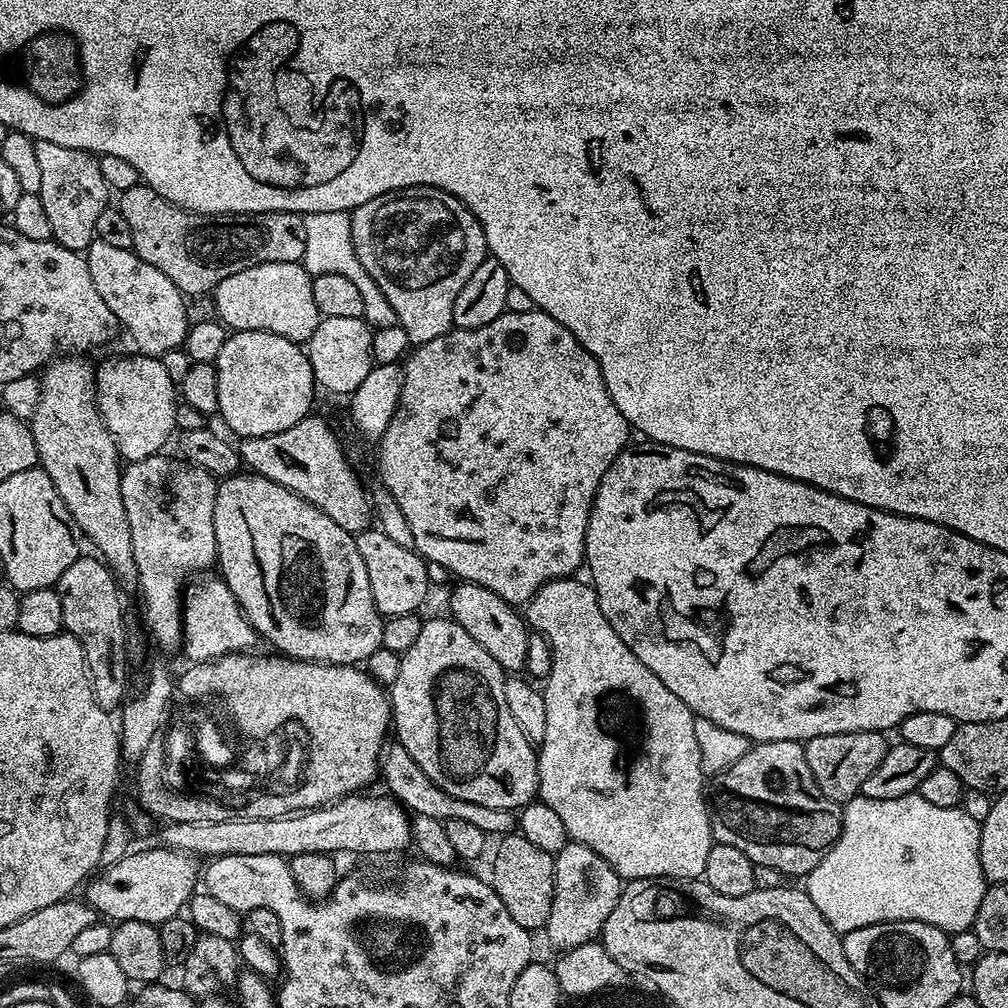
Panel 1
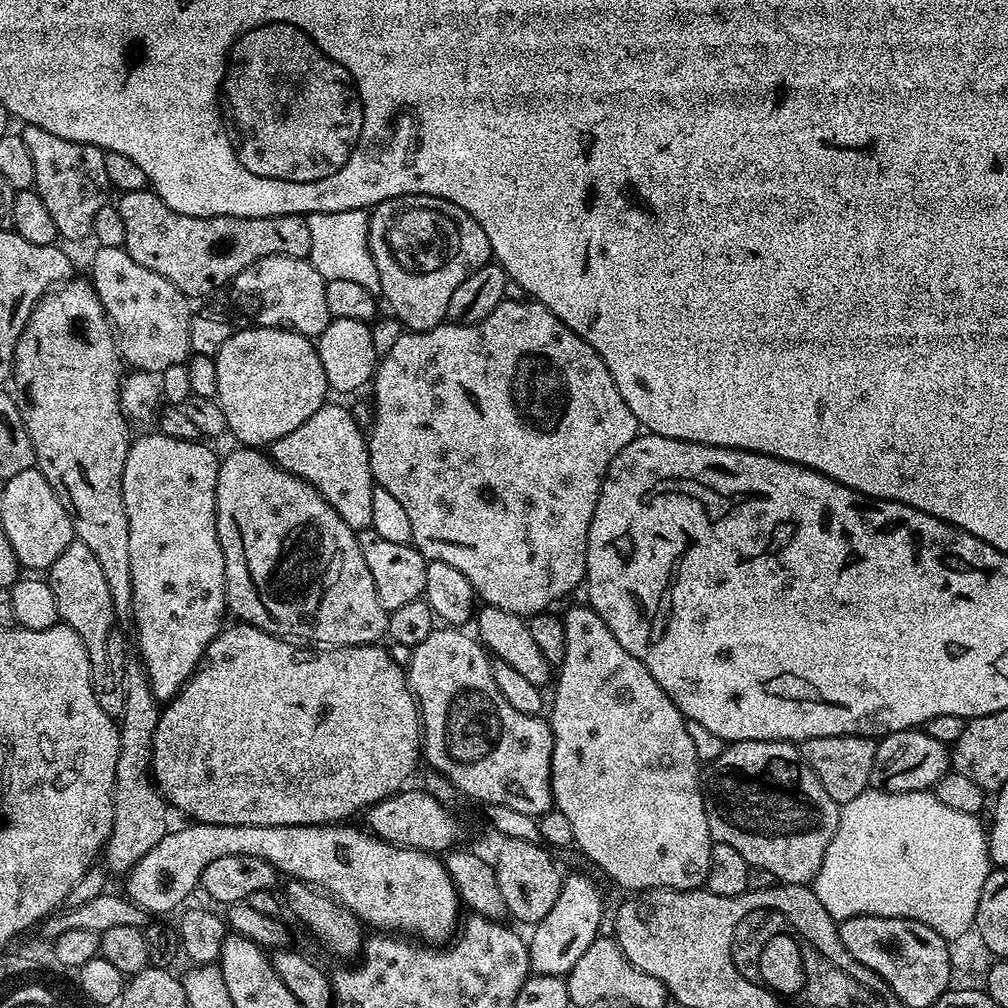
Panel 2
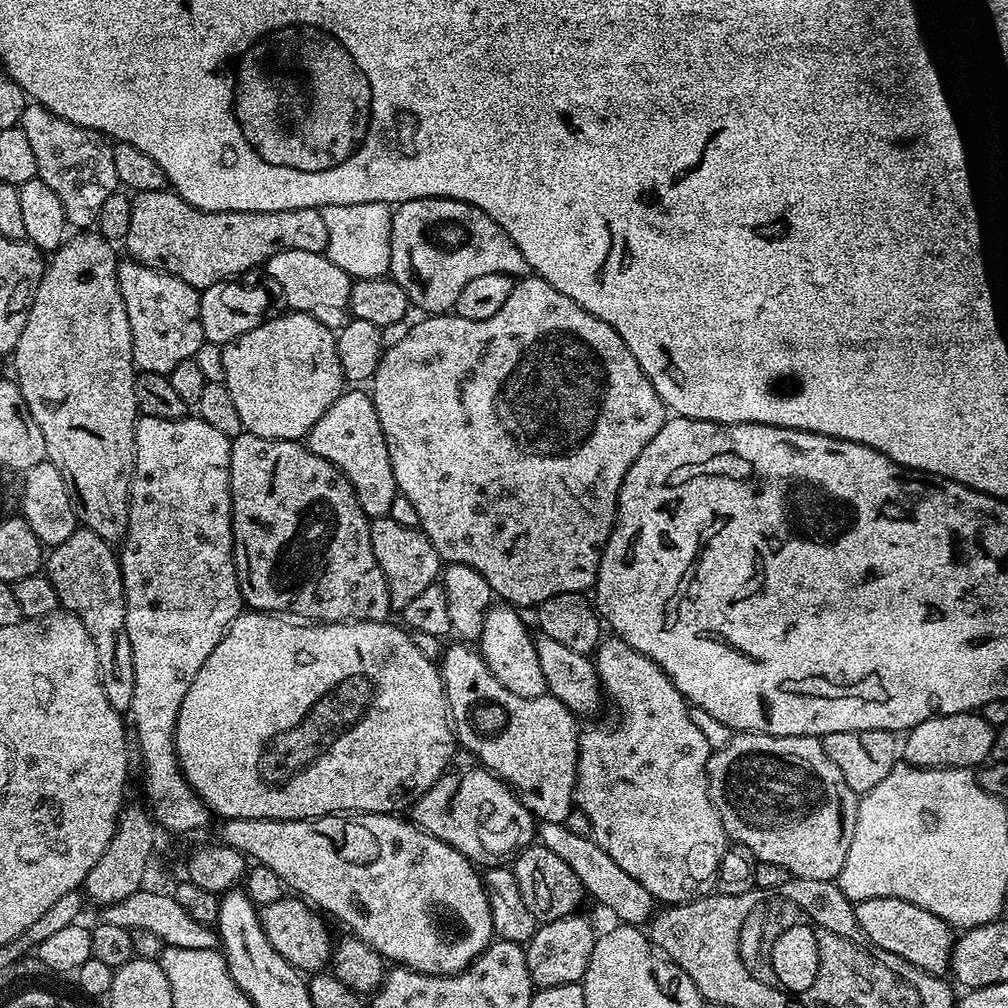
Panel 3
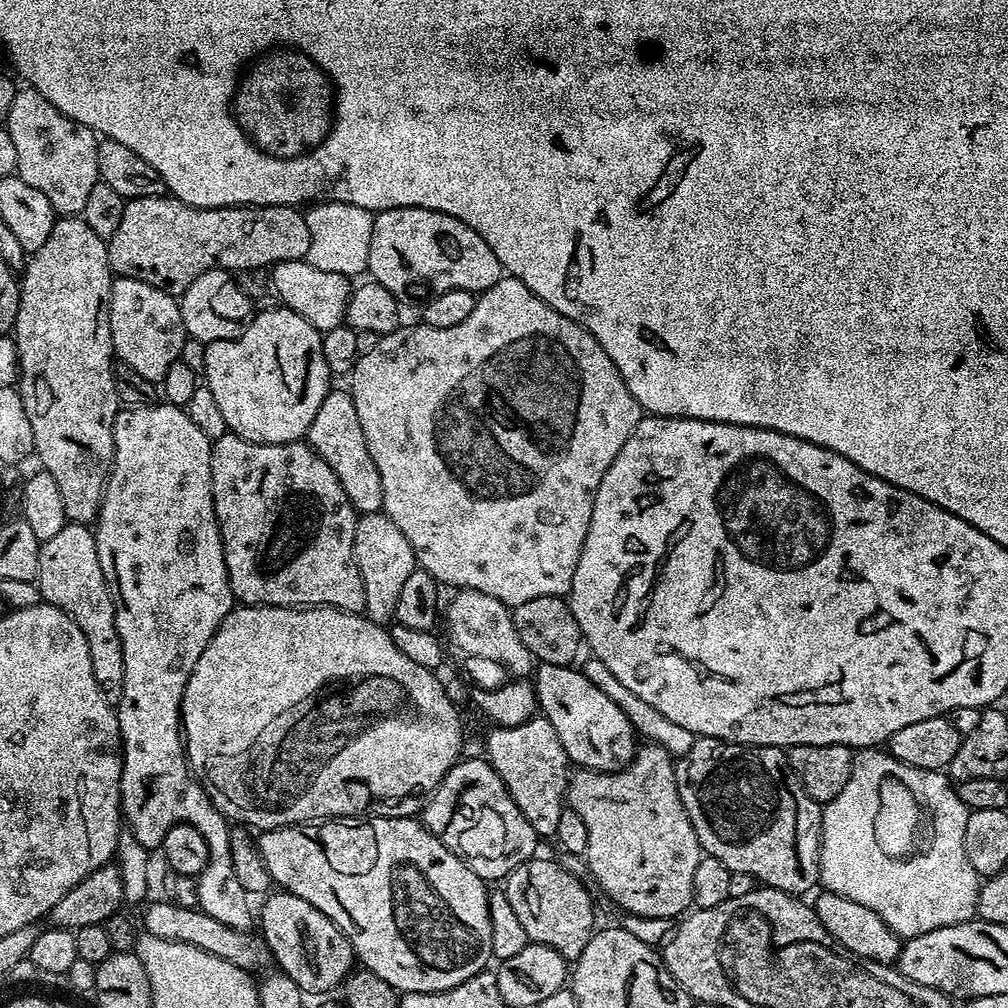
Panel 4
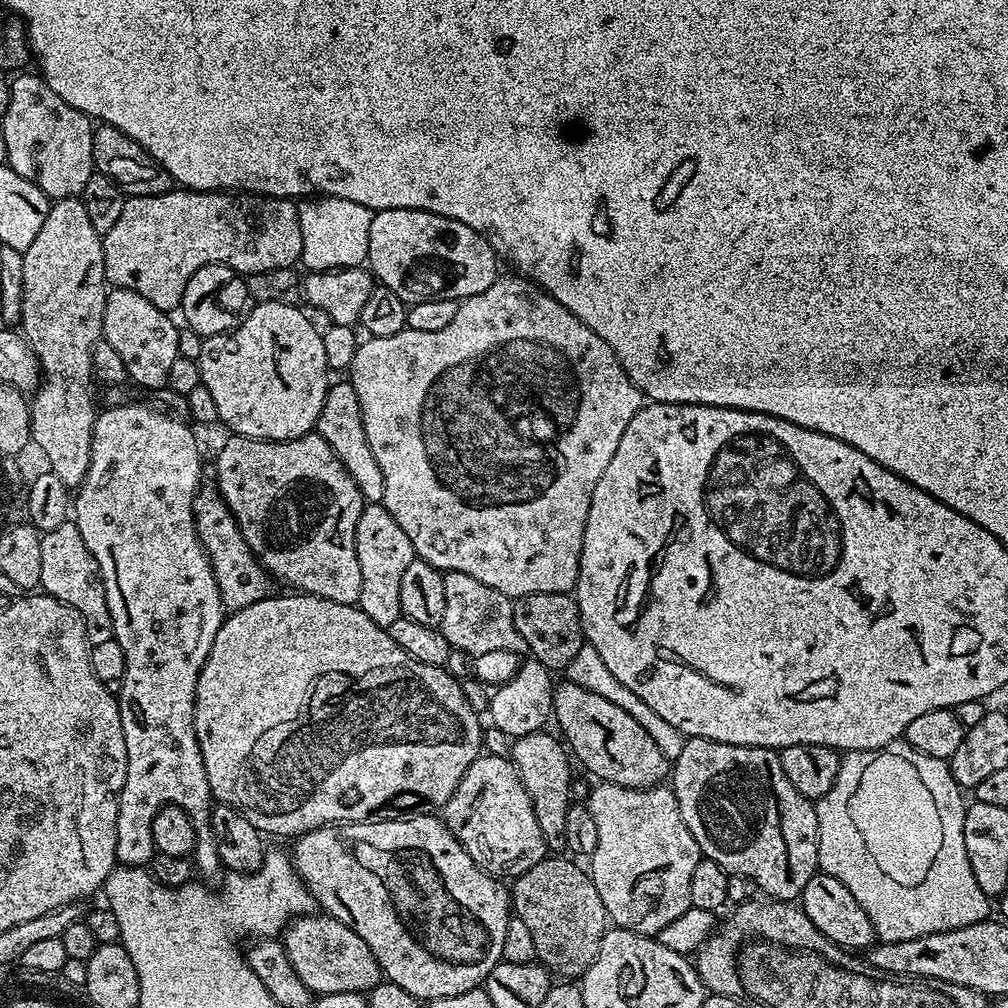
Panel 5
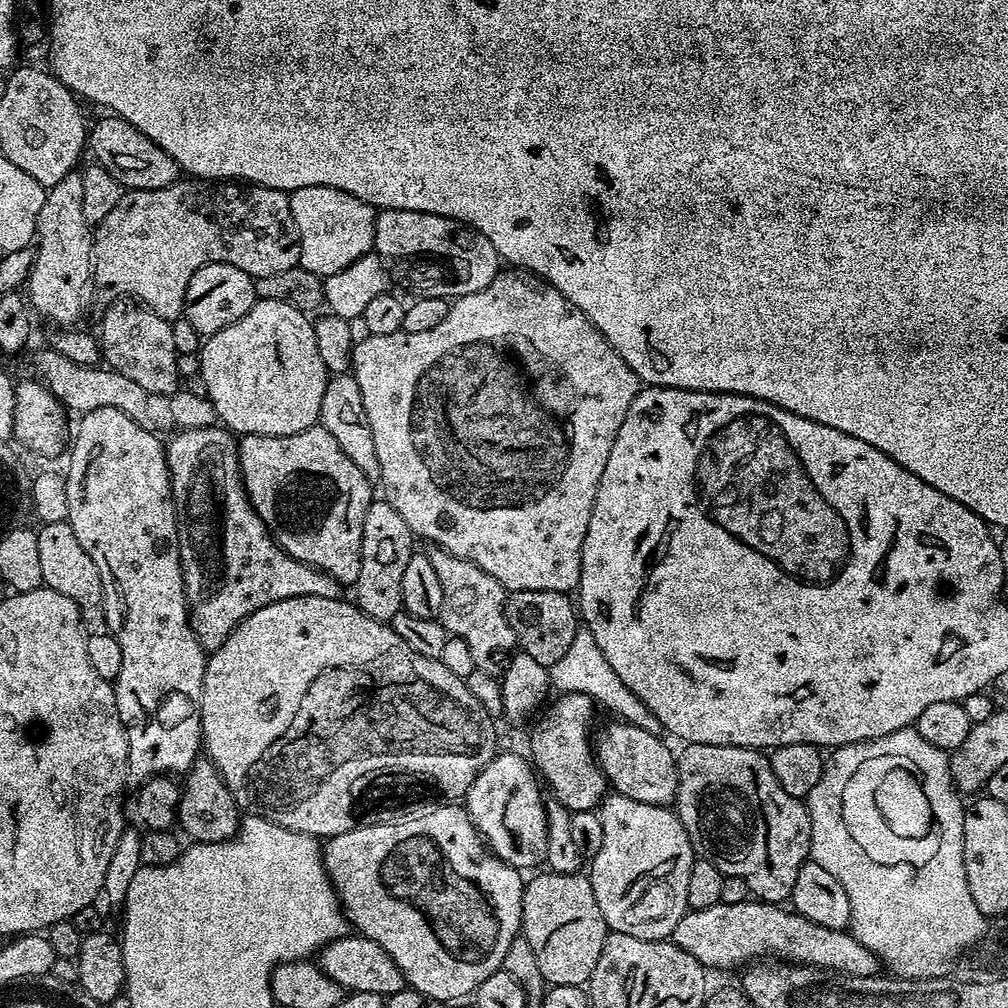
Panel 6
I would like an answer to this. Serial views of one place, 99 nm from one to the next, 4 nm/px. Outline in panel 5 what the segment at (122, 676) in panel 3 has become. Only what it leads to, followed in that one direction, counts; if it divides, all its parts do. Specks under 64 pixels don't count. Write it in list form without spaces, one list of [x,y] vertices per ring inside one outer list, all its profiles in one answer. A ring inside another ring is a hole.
[[[66,522],[54,530],[43,533],[40,541],[42,542],[40,588],[47,595],[66,602],[66,606],[74,606],[74,610],[82,614],[89,645],[111,645],[114,640],[112,619],[110,606],[106,606],[106,590],[102,582],[102,574],[94,554],[86,550],[86,542],[82,542],[82,534],[78,534],[78,526],[74,522]]]

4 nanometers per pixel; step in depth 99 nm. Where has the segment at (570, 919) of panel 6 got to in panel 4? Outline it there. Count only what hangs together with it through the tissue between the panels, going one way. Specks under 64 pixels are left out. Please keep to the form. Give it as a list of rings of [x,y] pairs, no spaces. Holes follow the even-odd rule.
[[[533,858],[517,866],[503,881],[502,891],[522,922],[529,941],[548,944],[564,955],[565,960],[575,962],[586,950],[593,932],[597,931],[596,908],[588,888],[575,872],[569,872],[556,860]]]

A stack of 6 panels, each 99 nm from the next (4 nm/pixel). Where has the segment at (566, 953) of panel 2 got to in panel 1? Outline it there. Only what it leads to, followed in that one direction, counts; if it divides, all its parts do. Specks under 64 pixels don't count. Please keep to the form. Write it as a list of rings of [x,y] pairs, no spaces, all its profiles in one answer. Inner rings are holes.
[[[570,842],[554,859],[554,898],[550,906],[550,918],[545,922],[542,932],[563,954],[583,944],[593,943],[604,929],[606,918],[614,910],[622,891],[620,875],[608,865],[594,850],[584,844]]]

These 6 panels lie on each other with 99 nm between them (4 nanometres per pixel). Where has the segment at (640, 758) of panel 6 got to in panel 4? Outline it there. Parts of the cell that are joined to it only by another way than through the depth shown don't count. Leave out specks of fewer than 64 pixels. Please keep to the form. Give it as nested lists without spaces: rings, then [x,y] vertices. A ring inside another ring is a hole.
[[[540,664],[534,672],[534,687],[539,711],[544,719],[550,722],[550,726],[554,726],[558,742],[562,742],[562,750],[566,750],[573,765],[580,764],[576,766],[593,772],[621,772],[627,764],[632,763],[638,747],[636,727],[620,709],[618,702],[602,694],[602,690],[598,690],[598,686],[594,686],[594,682],[590,682],[590,678],[586,678],[579,667],[567,664]]]

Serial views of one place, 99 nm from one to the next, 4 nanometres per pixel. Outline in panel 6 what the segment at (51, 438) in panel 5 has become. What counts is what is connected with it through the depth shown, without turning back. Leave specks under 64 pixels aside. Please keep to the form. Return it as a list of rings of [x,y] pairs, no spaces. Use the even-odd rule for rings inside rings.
[[[79,171],[66,174],[62,182],[47,189],[42,202],[42,210],[38,213],[38,226],[34,251],[36,257],[26,281],[26,300],[40,316],[45,316],[52,326],[72,326],[84,312],[84,291],[94,280],[94,265],[92,262],[92,242],[94,239],[93,225],[86,222],[86,213],[82,211],[82,178]]]

